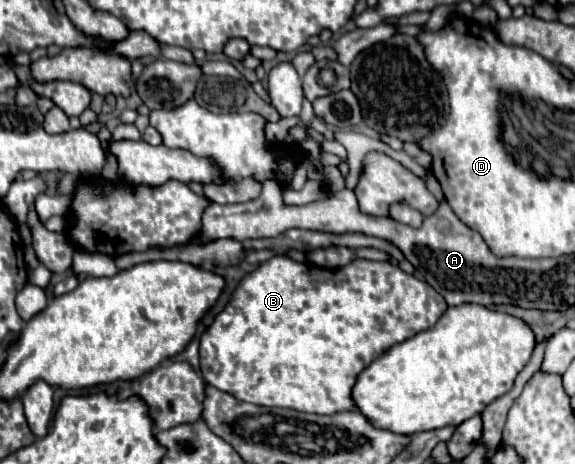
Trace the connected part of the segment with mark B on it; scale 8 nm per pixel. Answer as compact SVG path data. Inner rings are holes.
M272 257L246 275L234 291L234 299L214 319L200 339L200 375L204 381L238 401L284 407L316 415L358 411L350 389L368 363L396 343L434 327L448 309L444 297L428 283L404 273L388 261L354 259L342 269L322 269L288 257Z

